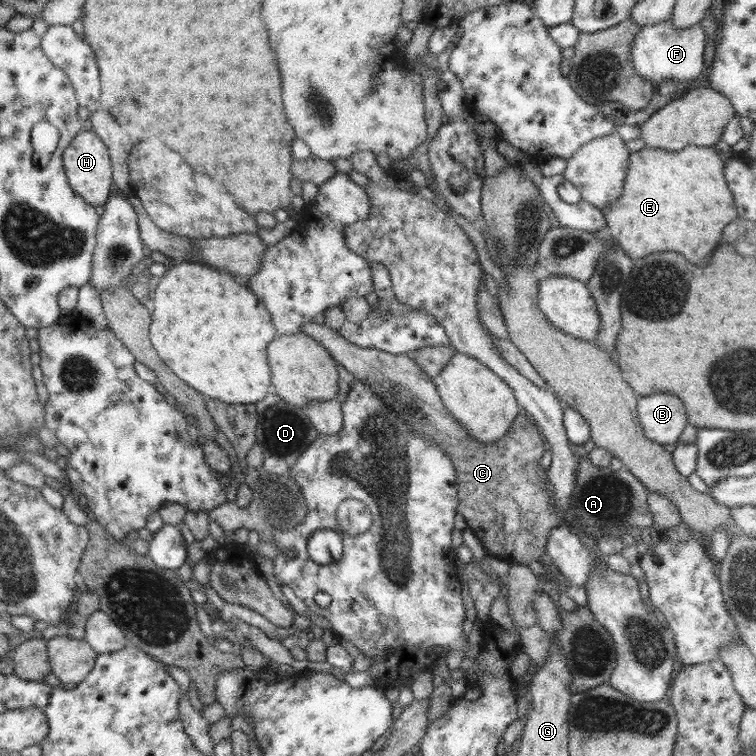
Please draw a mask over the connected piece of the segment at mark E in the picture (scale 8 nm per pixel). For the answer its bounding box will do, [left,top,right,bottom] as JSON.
[601,147,738,264]

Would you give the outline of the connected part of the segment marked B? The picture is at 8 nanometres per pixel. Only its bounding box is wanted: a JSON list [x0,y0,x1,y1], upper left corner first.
[637,394,689,445]

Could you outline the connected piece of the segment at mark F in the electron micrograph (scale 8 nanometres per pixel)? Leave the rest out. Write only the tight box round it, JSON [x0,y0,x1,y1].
[631,21,706,85]

